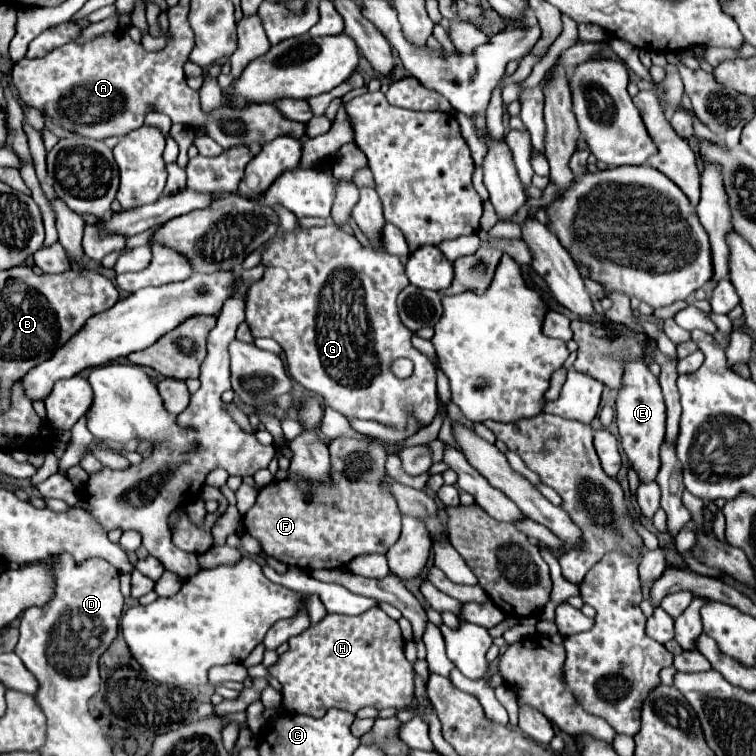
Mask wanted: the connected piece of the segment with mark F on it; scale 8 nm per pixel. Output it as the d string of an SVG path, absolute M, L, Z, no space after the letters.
M337 437L329 443L331 455L331 479L329 483L309 483L301 477L273 481L259 489L255 505L243 517L243 525L249 535L259 539L263 551L277 561L299 567L299 569L341 569L353 557L363 553L387 553L387 549L401 535L401 511L397 507L395 497L381 489L381 481L387 477L385 461L387 451L381 443L373 439L353 439L353 437Z

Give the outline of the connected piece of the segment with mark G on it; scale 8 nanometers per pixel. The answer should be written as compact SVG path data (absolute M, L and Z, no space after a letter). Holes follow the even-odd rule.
M275 207L275 211L279 213L279 235L275 235L271 239L271 245L269 249L263 253L263 263L267 265L267 273L263 275L261 281L253 283L247 291L247 323L251 327L251 333L253 337L269 337L269 339L275 339L281 349L285 351L287 355L287 361L289 361L289 375L293 381L297 381L299 385L303 385L307 391L319 395L323 399L323 403L339 413L343 413L345 417L355 417L355 419L373 419L373 421L379 421L379 423L385 423L385 425L395 425L397 429L403 429L403 421L407 421L409 415L415 415L419 417L419 421L423 425L429 425L433 421L433 417L437 415L437 375L435 375L435 367L433 363L429 361L429 357L425 357L421 351L417 351L413 345L411 345L411 335L413 331L407 329L403 323L401 323L401 317L399 317L399 311L397 311L397 295L403 287L409 285L409 279L405 275L405 267L403 263L399 261L399 257L395 255L389 255L385 251L379 251L375 247L363 247L353 235L345 233L343 229L337 229L333 225L325 225L325 227L313 227L313 229L301 229L297 225L297 219L291 211L283 209L283 207ZM401 357L407 357L413 361L413 375L407 377L407 379L399 379L393 375L391 371L391 363L395 359L401 359Z

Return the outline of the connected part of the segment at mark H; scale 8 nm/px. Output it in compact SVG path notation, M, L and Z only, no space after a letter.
M379 607L351 617L351 615L327 615L321 623L311 625L305 633L289 639L289 651L279 657L279 663L269 673L283 687L283 705L289 713L303 713L311 717L323 717L331 707L357 713L361 707L403 709L413 699L415 671L403 655L403 637L397 621L387 617Z

